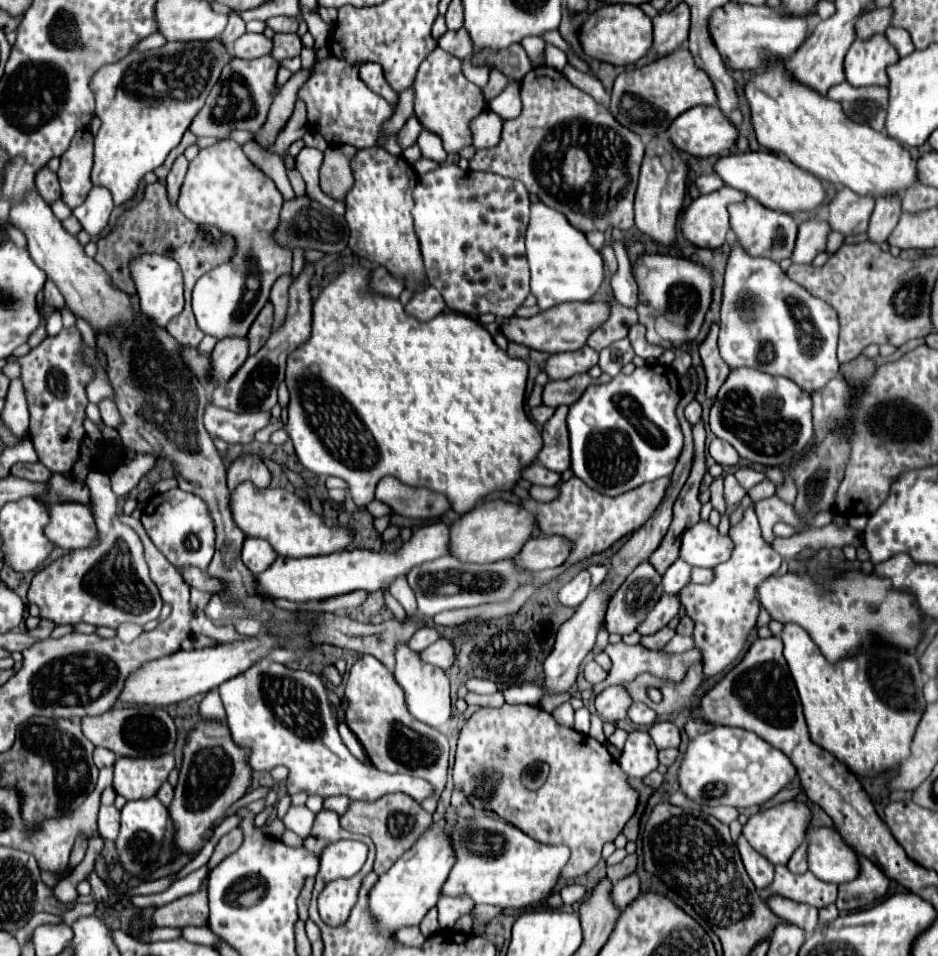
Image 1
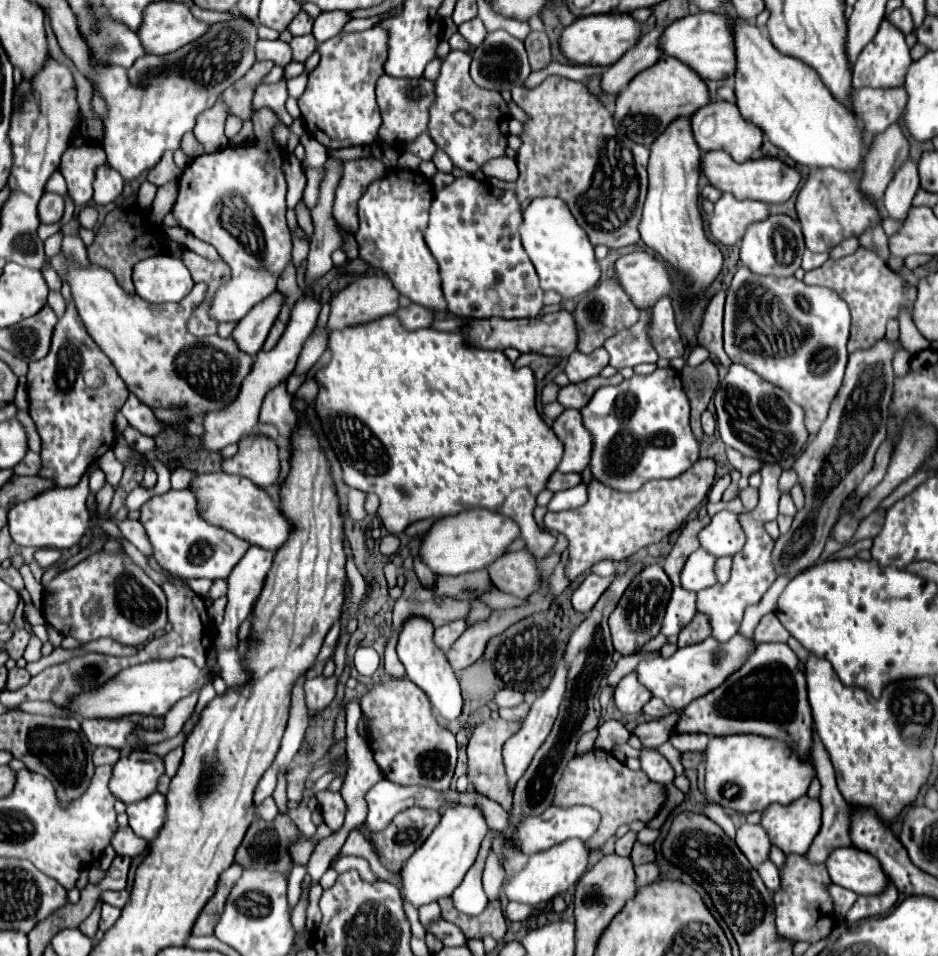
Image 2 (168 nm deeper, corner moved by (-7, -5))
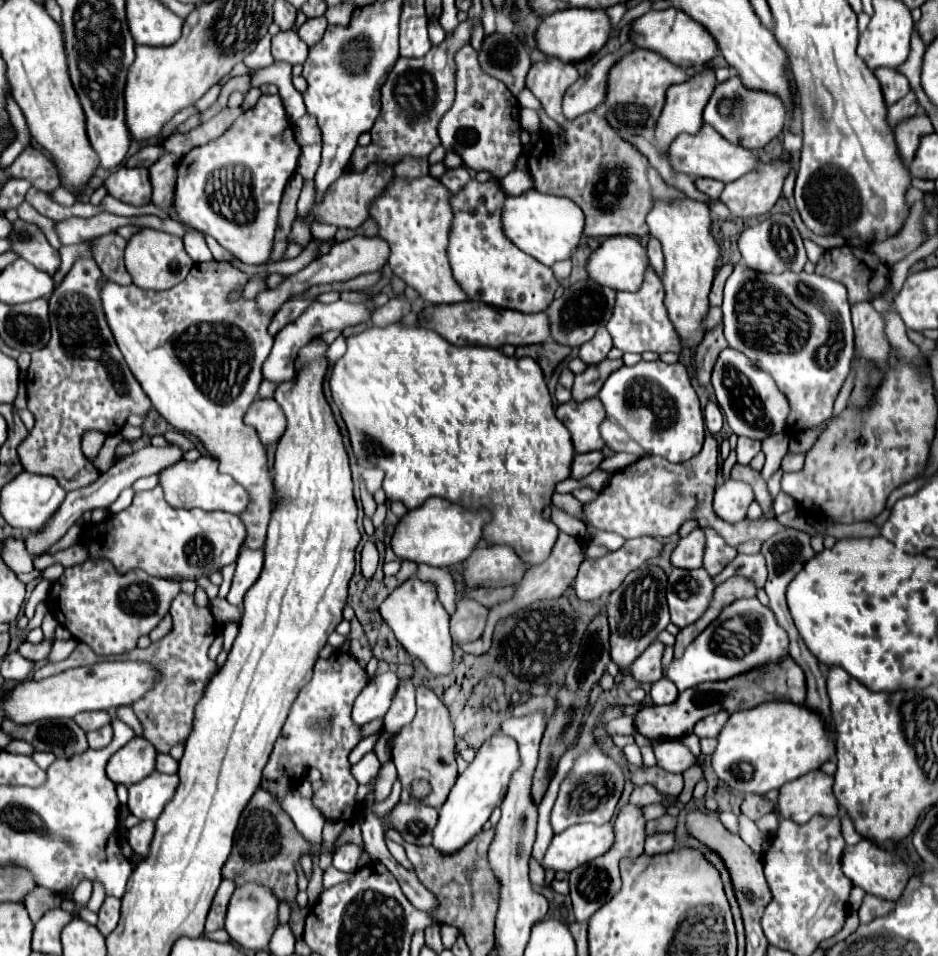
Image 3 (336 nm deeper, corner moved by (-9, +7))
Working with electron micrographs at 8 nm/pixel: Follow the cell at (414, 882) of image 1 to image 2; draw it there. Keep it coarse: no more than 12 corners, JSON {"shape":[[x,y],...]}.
{"shape":[[446,808],[402,866],[402,902],[450,896],[488,826],[476,808]]}

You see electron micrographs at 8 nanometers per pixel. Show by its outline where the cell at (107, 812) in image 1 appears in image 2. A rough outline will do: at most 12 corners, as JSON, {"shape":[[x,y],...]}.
{"shape":[[118,826],[110,844],[116,854],[138,856],[148,846],[128,826]]}

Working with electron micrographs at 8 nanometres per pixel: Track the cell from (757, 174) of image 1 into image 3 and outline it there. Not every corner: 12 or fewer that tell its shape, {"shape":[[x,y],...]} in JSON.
{"shape":[[704,124],[668,148],[674,172],[732,182],[758,166]]}

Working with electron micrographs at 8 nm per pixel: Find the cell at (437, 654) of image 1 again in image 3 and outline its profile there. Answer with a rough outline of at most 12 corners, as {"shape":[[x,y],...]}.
{"shape":[[560,532],[546,562],[528,568],[512,602],[494,606],[484,634],[462,650],[486,654],[492,628],[538,600],[562,596],[586,542]]}

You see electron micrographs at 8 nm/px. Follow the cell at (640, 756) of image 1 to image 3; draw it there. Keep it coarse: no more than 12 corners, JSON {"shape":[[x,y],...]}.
{"shape":[[678,740],[654,746],[658,766],[682,774],[696,764]]}

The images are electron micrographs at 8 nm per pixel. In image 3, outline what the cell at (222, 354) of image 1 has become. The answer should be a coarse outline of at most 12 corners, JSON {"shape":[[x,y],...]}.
{"shape":[[380,236],[336,242],[326,256],[256,296],[272,314],[292,294],[382,270]]}

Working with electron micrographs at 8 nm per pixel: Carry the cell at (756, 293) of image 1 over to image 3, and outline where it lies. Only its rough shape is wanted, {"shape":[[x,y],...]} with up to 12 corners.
{"shape":[[738,262],[724,336],[788,398],[832,416],[850,372],[846,288]]}

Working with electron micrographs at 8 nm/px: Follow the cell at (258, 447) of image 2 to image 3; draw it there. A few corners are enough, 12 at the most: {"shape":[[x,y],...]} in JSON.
{"shape":[[256,398],[244,422],[262,444],[278,442],[286,416],[274,398]]}

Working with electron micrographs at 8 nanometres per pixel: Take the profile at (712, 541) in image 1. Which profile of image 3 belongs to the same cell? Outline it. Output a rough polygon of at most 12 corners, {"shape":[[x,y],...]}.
{"shape":[[726,480],[716,488],[714,510],[722,520],[740,522],[754,492]]}

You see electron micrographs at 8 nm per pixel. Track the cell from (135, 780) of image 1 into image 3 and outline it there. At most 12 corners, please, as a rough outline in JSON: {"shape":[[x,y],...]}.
{"shape":[[134,736],[108,762],[114,784],[136,784],[154,772],[156,748]]}

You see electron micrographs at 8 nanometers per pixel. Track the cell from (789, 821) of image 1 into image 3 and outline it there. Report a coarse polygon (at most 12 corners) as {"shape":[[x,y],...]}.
{"shape":[[822,770],[784,784],[780,816],[806,824],[838,816],[834,776]]}

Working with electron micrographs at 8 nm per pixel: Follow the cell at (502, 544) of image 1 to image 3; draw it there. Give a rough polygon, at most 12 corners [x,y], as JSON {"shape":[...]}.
{"shape":[[444,498],[408,510],[390,546],[448,568],[480,542],[488,510]]}

